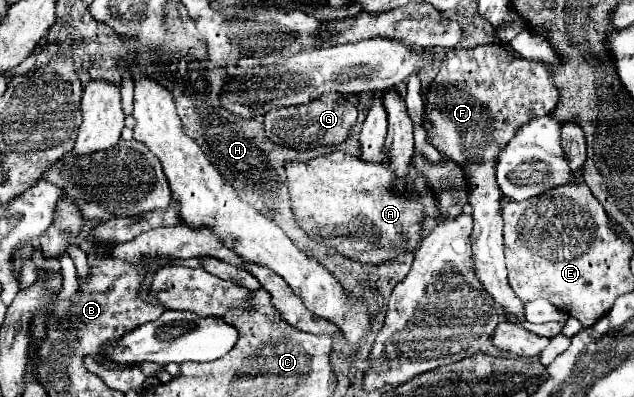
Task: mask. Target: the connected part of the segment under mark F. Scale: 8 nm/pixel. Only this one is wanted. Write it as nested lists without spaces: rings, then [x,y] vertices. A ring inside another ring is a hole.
[[[484,44],[476,48],[460,48],[460,50],[450,50],[440,66],[440,72],[436,78],[430,82],[430,94],[426,96],[426,116],[430,118],[430,134],[428,142],[440,150],[446,158],[456,162],[464,178],[468,182],[468,200],[472,206],[472,218],[474,218],[474,228],[472,228],[472,254],[474,254],[474,270],[482,286],[492,294],[496,304],[508,314],[514,314],[520,322],[524,322],[524,304],[522,300],[510,290],[508,284],[508,274],[506,274],[506,264],[504,264],[504,252],[502,252],[502,192],[498,190],[496,182],[496,162],[500,150],[518,134],[518,128],[522,128],[530,118],[540,118],[548,116],[554,106],[558,104],[558,88],[554,86],[550,78],[550,70],[536,60],[528,60],[522,56],[516,56],[514,52],[506,50],[504,46],[498,44]]]

